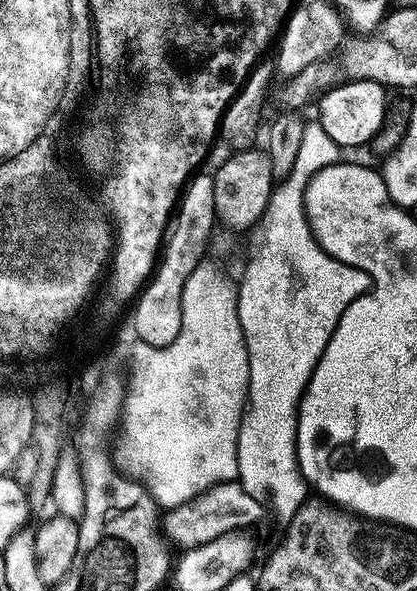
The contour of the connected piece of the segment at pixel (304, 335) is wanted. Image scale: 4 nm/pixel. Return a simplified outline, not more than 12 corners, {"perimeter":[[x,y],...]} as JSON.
{"perimeter":[[307,122],[236,287],[250,370],[237,482],[308,499],[298,405],[366,272],[332,257],[306,187],[339,162]]}

